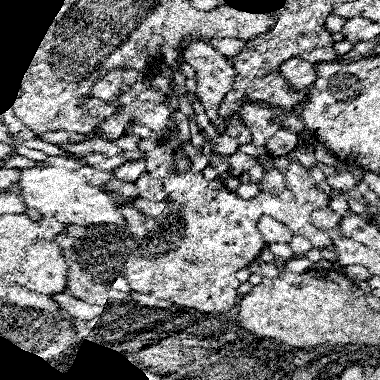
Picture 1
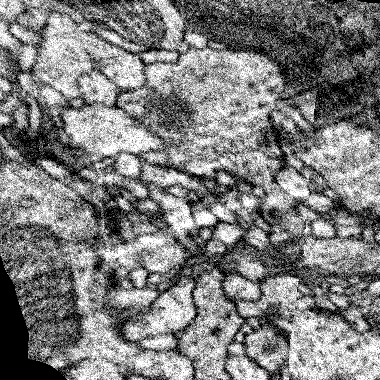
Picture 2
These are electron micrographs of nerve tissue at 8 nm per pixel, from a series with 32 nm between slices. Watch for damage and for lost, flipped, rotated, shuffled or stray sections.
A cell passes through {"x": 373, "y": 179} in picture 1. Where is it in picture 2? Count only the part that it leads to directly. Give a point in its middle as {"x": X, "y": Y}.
{"x": 353, "y": 319}

